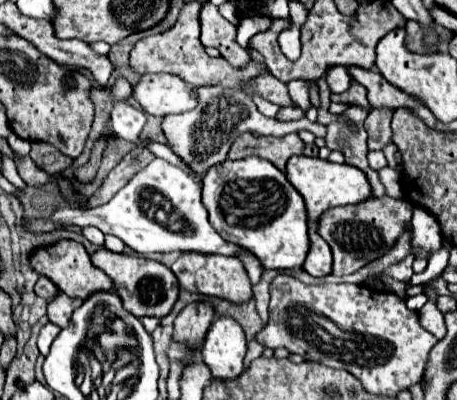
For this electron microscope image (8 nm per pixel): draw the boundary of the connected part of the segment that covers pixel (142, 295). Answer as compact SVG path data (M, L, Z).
M100 248L92 254L92 264L98 266L102 272L106 272L114 280L116 294L122 298L124 308L138 318L144 318L144 316L164 318L168 316L168 312L174 308L178 300L180 284L176 284L176 274L168 266L156 260L146 260L138 256L118 254L108 248Z

